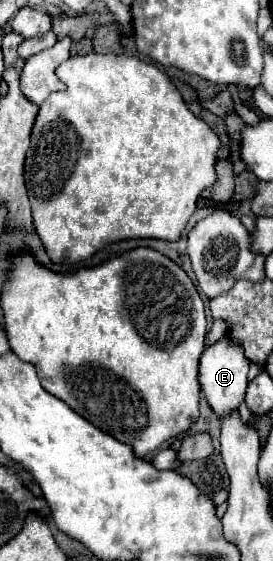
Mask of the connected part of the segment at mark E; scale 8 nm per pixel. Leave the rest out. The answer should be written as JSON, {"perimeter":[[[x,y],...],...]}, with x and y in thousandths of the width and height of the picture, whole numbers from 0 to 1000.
{"perimeter":[[[817,599],[810,606],[795,606],[780,617],[766,617],[736,642],[729,642],[729,684],[751,699],[758,717],[773,720],[773,727],[788,731],[795,742],[839,738],[846,731],[875,727],[875,720],[897,709],[897,695],[905,695],[905,660],[912,660],[912,642],[897,638],[897,627],[883,617],[868,617],[839,599]]]}

